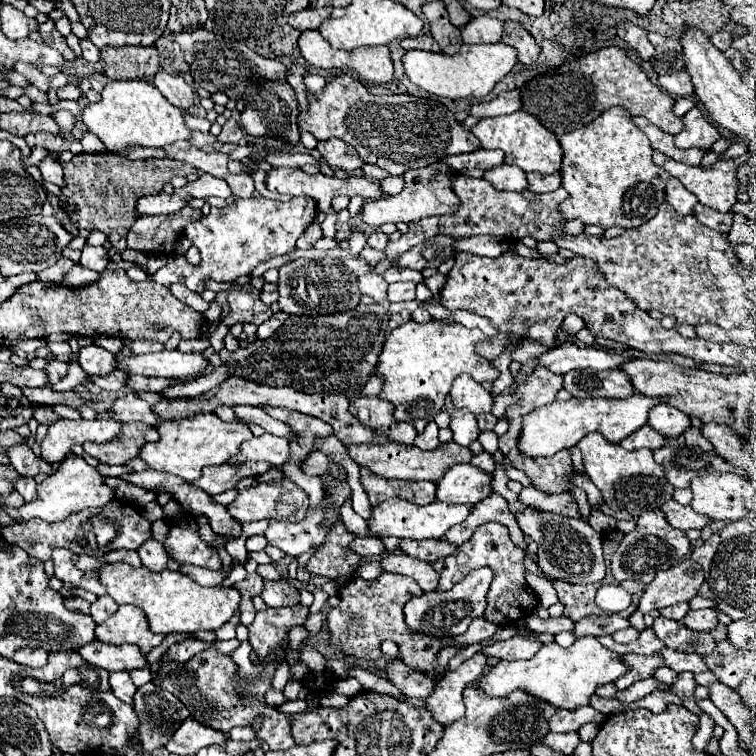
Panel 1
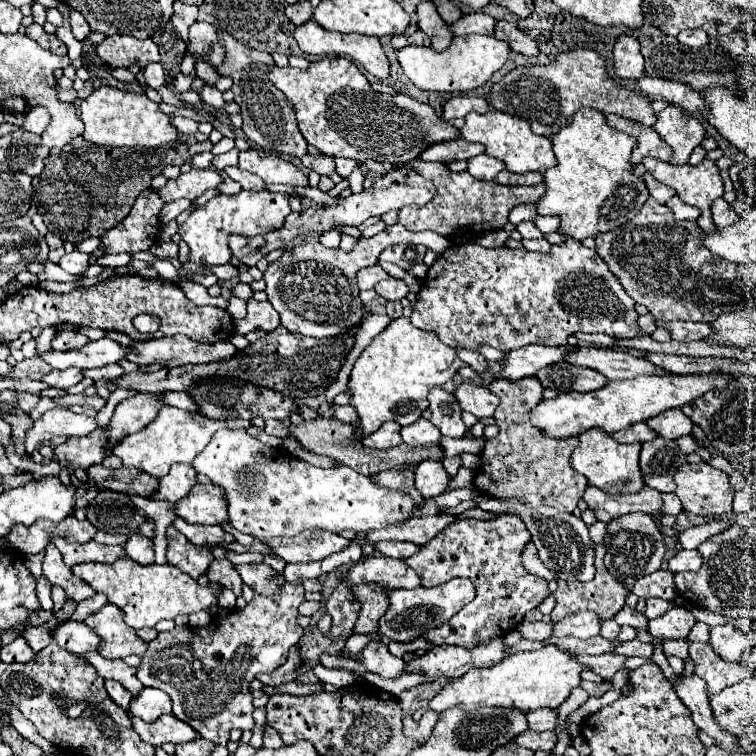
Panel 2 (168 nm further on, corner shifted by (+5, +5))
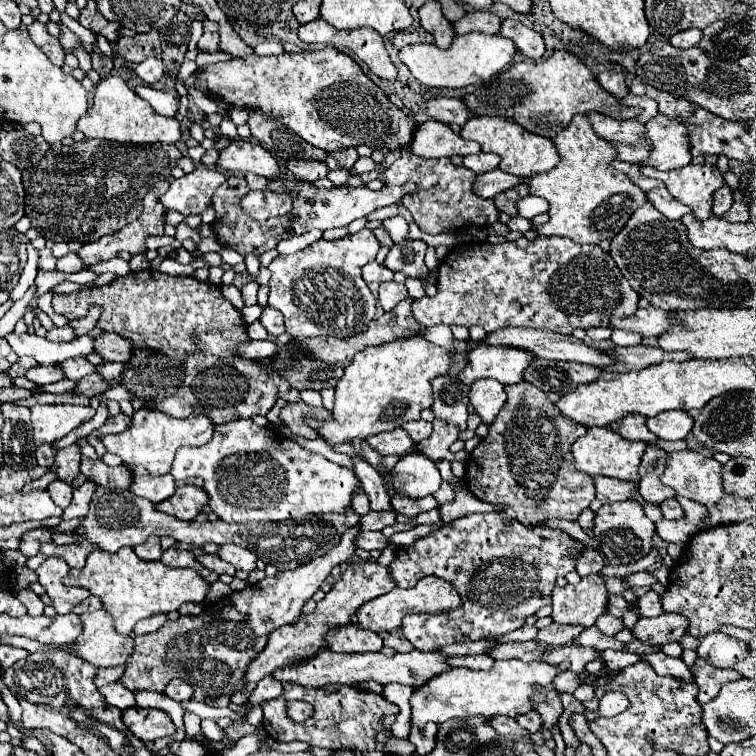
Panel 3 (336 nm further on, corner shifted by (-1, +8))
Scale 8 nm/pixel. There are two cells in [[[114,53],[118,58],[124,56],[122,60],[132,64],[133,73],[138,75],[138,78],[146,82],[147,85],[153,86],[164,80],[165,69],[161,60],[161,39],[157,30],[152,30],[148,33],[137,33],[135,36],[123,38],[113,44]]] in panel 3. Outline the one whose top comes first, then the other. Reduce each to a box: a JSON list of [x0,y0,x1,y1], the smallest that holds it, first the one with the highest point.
[[113,30,161,63],[132,57,165,86]]

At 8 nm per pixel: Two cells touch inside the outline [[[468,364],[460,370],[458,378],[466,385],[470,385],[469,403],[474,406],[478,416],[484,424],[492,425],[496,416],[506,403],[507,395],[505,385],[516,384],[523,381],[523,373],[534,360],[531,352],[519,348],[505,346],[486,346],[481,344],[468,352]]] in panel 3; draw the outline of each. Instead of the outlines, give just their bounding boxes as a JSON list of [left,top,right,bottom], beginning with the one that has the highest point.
[[458,344,534,385],[469,379,506,425]]

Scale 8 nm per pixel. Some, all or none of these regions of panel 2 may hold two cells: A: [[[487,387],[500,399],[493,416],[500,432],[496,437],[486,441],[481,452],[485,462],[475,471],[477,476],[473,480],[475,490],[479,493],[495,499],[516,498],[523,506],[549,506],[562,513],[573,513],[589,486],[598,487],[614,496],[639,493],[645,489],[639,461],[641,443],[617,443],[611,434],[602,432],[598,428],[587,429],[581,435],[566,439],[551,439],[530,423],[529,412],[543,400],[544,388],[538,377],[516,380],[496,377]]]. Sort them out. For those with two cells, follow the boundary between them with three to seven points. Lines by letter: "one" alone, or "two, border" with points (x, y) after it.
A: two, border (578, 436), (578, 444), (571, 451), (569, 462), (587, 480), (589, 485)

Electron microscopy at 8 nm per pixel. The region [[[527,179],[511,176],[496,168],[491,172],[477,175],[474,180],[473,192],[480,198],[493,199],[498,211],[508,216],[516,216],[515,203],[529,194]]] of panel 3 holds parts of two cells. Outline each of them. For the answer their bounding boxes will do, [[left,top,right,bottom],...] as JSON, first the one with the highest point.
[[473,168,527,199],[493,184,529,216]]

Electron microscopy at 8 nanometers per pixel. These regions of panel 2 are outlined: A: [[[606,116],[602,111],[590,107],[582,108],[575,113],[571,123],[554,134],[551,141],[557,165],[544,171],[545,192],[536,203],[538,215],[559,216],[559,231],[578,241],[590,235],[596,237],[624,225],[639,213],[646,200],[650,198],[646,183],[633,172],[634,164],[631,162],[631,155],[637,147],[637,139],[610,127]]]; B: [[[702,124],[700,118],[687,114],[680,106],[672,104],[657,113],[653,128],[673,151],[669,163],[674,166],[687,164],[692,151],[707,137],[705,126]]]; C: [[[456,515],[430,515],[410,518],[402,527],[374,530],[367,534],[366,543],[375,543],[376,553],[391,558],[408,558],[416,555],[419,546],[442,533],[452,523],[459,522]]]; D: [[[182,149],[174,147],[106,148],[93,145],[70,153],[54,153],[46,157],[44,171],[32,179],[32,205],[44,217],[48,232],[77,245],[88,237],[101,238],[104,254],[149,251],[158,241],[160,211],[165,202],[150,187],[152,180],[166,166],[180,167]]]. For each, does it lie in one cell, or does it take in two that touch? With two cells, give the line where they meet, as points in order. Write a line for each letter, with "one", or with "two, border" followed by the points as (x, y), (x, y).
A: one
B: one
C: two, border (374, 542), (394, 538), (414, 542), (418, 546)
D: two, border (150, 188), (144, 190), (134, 200), (126, 216), (110, 228), (101, 238)

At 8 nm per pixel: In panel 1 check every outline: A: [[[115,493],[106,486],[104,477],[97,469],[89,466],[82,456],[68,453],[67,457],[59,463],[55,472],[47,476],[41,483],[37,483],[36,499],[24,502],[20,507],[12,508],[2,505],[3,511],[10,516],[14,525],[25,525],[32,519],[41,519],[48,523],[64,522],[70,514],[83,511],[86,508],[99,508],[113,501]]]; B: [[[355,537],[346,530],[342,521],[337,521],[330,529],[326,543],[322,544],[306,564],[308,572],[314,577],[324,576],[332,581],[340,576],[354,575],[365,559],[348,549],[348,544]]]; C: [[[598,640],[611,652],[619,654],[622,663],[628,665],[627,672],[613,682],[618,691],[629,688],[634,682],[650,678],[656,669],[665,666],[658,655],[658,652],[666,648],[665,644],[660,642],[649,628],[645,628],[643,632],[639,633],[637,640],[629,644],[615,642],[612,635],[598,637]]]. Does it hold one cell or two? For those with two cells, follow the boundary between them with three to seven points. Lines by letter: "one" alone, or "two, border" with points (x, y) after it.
A: one
B: one
C: two, border (657, 654), (627, 652), (620, 655)

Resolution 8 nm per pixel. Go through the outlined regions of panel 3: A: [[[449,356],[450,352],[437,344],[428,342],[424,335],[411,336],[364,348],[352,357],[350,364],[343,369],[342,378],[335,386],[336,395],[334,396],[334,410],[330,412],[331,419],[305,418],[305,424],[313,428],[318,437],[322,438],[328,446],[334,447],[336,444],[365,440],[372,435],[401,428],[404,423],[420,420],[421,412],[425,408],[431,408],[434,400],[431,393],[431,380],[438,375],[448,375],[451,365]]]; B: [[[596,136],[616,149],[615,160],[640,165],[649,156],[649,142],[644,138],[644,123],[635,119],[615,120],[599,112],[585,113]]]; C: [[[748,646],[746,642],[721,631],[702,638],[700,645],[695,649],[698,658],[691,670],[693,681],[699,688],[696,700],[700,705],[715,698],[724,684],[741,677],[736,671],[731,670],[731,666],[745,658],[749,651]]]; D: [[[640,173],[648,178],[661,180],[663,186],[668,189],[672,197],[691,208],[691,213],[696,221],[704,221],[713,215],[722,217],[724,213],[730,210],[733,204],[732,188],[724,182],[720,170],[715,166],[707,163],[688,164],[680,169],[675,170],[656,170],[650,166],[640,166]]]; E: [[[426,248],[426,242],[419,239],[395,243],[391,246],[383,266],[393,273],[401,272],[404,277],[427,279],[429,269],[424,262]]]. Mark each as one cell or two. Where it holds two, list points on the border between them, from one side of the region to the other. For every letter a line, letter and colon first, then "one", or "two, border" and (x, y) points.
A: one
B: one
C: two, border (698, 658), (700, 657), (714, 667), (730, 668)
D: two, border (724, 182), (712, 195), (711, 209), (713, 214)
E: one

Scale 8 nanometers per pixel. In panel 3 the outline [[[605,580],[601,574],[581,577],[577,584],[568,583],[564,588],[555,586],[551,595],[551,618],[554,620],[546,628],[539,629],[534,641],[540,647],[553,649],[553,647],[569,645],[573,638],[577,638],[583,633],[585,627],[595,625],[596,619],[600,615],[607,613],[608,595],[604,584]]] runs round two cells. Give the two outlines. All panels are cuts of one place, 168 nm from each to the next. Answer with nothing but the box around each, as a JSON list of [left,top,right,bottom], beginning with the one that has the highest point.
[[551,574,608,627],[534,622,585,649]]

